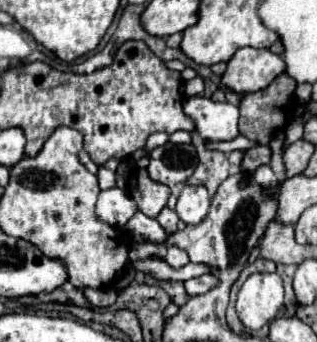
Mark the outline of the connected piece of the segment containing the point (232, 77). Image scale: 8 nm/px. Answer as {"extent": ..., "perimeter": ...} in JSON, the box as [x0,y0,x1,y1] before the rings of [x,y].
{"extent":[221,48,285,94],"perimeter":[[[241,48],[227,62],[227,70],[221,76],[221,84],[237,94],[263,90],[285,70],[281,56],[271,50]]]}

